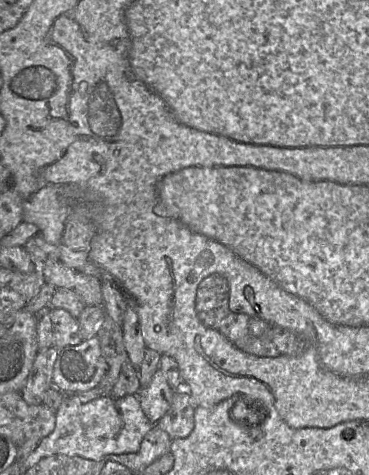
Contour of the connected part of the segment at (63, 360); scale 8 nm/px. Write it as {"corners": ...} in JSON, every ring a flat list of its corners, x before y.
{"corners":[[98,338,58,349,53,367,53,385,64,394,86,392,98,387,107,371]]}

